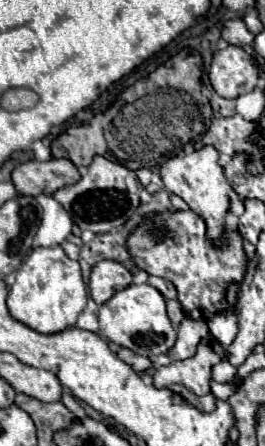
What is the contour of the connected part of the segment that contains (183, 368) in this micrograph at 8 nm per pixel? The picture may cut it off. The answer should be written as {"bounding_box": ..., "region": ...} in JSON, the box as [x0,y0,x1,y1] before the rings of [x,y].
{"bounding_box":[152,337,226,413],"region":[[[206,337],[200,341],[194,357],[156,369],[154,377],[152,377],[154,387],[180,393],[192,407],[198,407],[198,411],[202,411],[202,413],[210,413],[210,411],[214,411],[214,401],[216,401],[216,397],[210,391],[210,379],[212,379],[210,369],[212,369],[212,365],[216,365],[218,361],[224,361],[224,359],[226,359],[226,349],[214,337]]]}

